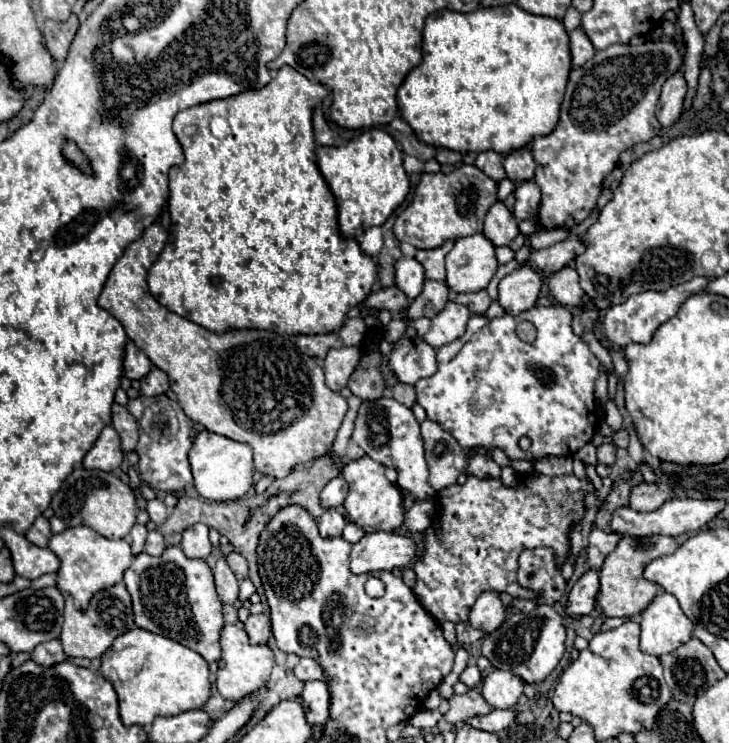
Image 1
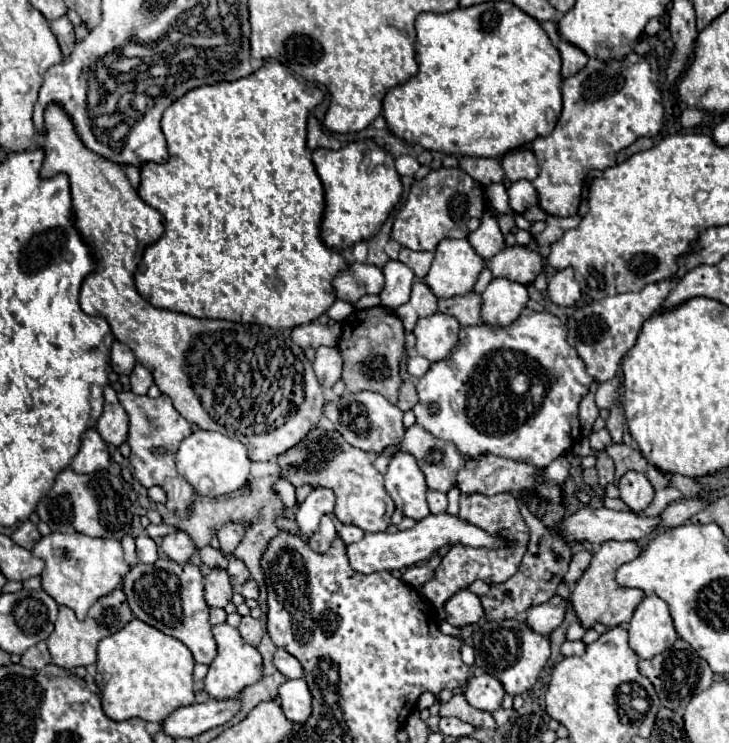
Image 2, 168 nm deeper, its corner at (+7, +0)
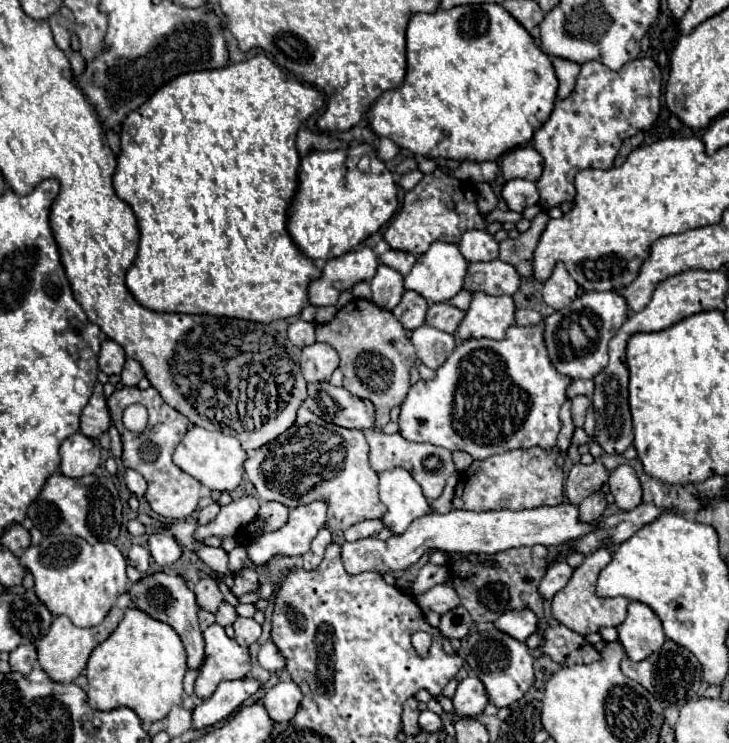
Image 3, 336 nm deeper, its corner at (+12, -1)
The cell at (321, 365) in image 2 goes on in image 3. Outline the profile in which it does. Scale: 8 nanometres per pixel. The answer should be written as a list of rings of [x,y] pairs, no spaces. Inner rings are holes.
[[[314,342],[312,346],[302,348],[300,368],[306,382],[328,382],[338,364],[340,358],[336,350],[324,342]]]

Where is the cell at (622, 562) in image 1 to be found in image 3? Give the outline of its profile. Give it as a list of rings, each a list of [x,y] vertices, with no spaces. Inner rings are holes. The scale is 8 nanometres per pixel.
[[[600,548],[600,550],[592,552],[592,554],[588,554],[584,558],[584,562],[574,570],[570,582],[560,592],[554,594],[554,598],[552,598],[552,616],[560,624],[568,626],[570,630],[574,630],[574,632],[578,632],[582,636],[588,636],[592,632],[598,632],[604,626],[616,628],[616,626],[620,626],[624,622],[628,600],[626,598],[600,598],[600,596],[596,596],[596,588],[594,588],[600,570],[610,560],[612,560],[612,554],[606,548]]]

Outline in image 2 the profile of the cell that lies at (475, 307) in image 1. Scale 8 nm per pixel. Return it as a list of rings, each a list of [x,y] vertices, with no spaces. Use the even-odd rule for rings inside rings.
[[[475,291],[459,297],[439,299],[439,311],[457,317],[457,321],[467,327],[477,325],[481,321],[481,307],[483,307],[483,299]]]

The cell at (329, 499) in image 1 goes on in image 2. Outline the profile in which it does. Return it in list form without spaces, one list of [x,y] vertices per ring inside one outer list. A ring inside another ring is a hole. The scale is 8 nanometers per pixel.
[[[313,489],[295,515],[299,523],[299,533],[303,537],[311,537],[319,527],[319,519],[327,513],[333,513],[333,507],[335,493],[331,489]]]

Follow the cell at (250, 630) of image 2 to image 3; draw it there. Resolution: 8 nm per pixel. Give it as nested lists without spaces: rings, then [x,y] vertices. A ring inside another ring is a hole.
[[[238,616],[234,622],[234,632],[236,632],[236,642],[244,648],[248,648],[250,644],[254,644],[260,638],[260,624],[254,618],[242,618]]]

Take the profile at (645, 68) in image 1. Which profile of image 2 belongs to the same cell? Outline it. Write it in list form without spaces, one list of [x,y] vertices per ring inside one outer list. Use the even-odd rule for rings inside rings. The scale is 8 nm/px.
[[[629,53],[623,59],[589,59],[589,63],[571,77],[565,77],[561,83],[563,93],[563,111],[561,117],[549,137],[537,137],[531,143],[531,151],[539,163],[539,175],[533,181],[537,189],[539,207],[547,215],[569,217],[579,211],[581,203],[581,187],[585,177],[591,171],[605,171],[615,165],[615,157],[621,149],[629,147],[639,137],[655,137],[663,125],[663,105],[661,105],[661,89],[657,81],[657,59],[653,55],[637,55]]]

